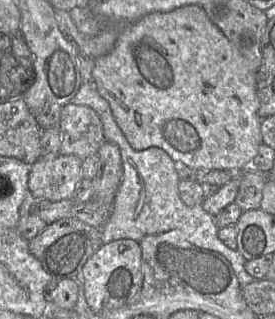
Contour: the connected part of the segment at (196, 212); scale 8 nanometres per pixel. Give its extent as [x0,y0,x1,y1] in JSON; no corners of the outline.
[70,81,255,287]

